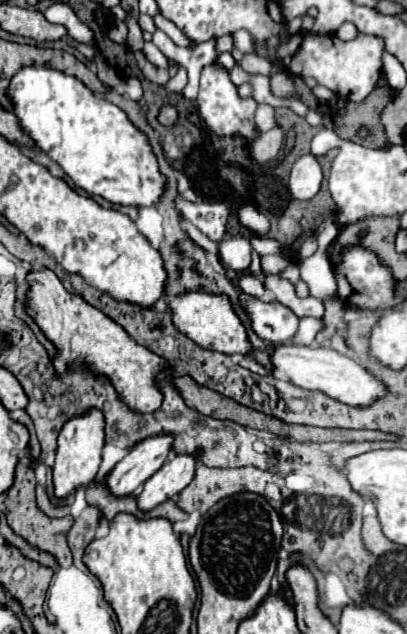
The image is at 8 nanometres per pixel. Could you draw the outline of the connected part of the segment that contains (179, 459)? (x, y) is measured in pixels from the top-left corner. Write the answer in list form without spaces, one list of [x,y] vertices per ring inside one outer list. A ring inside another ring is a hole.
[[[201,452],[193,454],[177,454],[171,456],[159,472],[155,472],[143,486],[143,492],[137,496],[141,510],[151,510],[165,502],[167,498],[175,498],[181,490],[189,486],[195,476],[197,460]]]

